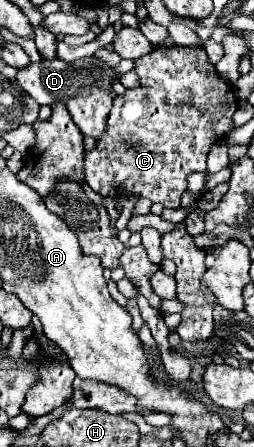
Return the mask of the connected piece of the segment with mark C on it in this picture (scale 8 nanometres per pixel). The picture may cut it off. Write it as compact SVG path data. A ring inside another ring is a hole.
M156 47L152 53L136 59L134 65L142 83L138 89L130 89L114 99L104 137L96 143L96 149L88 151L84 157L86 183L104 197L132 193L148 197L152 203L178 209L180 197L186 191L186 175L206 169L206 155L210 147L234 127L232 115L238 101L232 87L218 75L216 67L206 57L206 51L200 47Z

